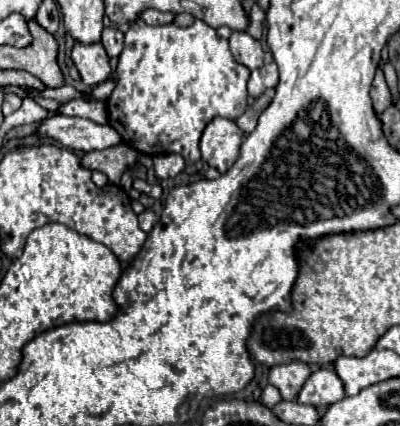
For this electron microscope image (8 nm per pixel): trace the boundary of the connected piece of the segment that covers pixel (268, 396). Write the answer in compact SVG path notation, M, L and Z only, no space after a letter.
M268 385L263 389L261 396L259 397L259 402L263 403L265 406L272 408L277 402L282 400L279 390L273 385Z

